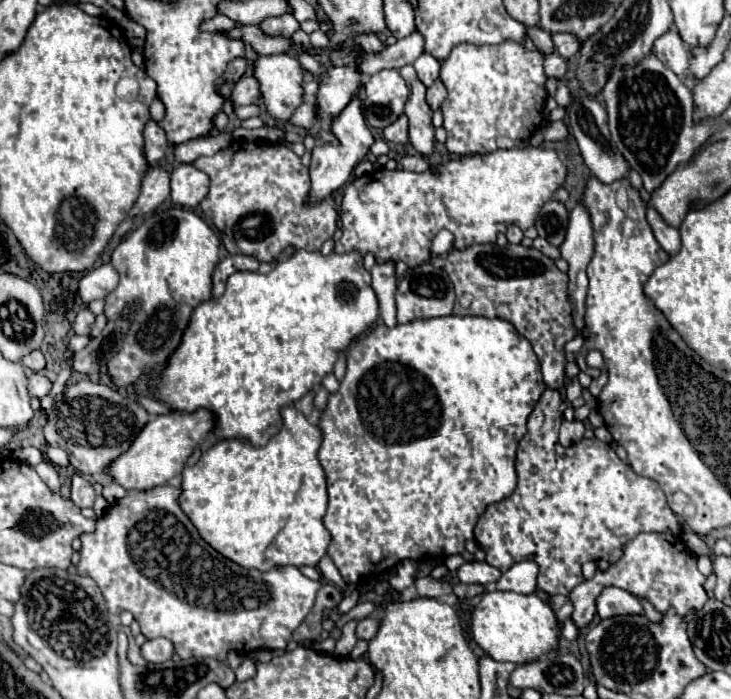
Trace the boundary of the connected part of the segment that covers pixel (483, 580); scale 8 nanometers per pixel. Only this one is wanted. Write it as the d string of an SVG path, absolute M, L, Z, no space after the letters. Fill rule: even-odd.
M463 552L463 558L467 562L457 570L457 576L461 582L485 586L485 584L497 582L501 578L501 572L497 568L489 566L487 562L473 562L473 556L469 552Z

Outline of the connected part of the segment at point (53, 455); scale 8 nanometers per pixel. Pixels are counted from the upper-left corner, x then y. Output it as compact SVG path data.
M47 446L45 456L47 456L51 462L57 462L57 464L63 466L63 468L69 466L69 456L67 456L67 452L61 450L61 448L51 448L51 446Z

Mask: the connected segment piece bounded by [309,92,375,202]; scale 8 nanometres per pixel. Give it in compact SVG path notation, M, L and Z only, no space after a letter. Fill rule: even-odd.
M359 92L353 94L353 98L347 102L347 106L341 112L325 118L325 124L327 124L329 132L335 134L339 144L317 144L313 148L313 158L311 158L311 166L309 166L311 180L313 180L313 188L311 188L311 200L313 202L325 198L331 190L339 190L349 180L349 176L353 174L353 168L361 162L361 158L365 158L371 144L375 142L373 134L369 132L369 128L365 124L363 114L361 114Z

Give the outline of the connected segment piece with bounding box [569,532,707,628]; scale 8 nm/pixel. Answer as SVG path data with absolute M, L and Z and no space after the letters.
M639 534L631 542L625 544L623 556L619 562L611 564L607 572L595 574L593 580L581 582L569 598L573 600L573 620L579 628L587 626L595 612L597 612L597 596L607 586L617 586L621 590L631 592L639 600L647 600L653 604L655 610L665 614L669 608L673 608L679 616L685 616L689 612L699 612L703 604L707 602L707 594L703 590L705 576L697 570L697 556L683 544L683 540L675 534Z

